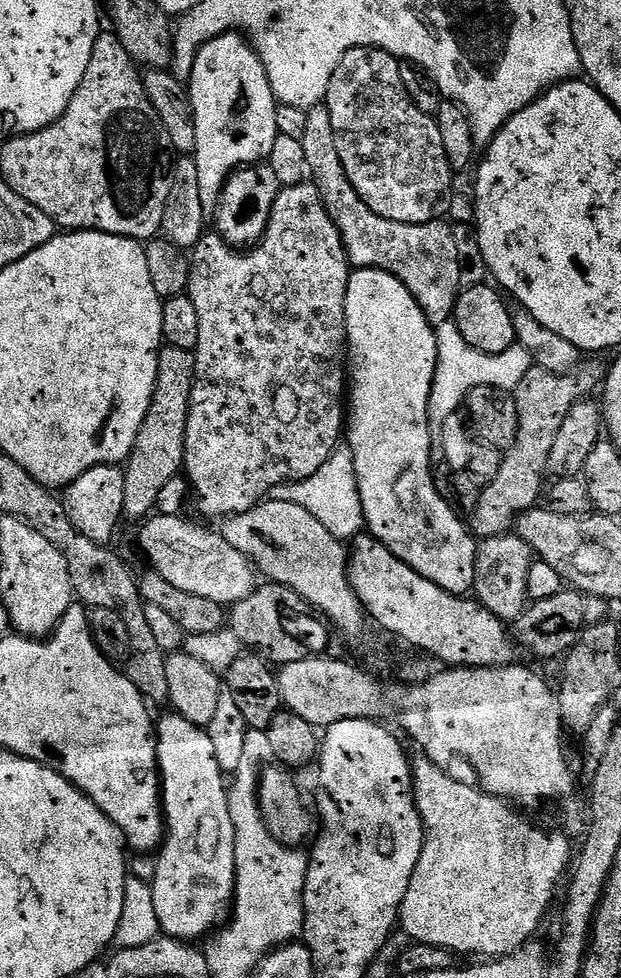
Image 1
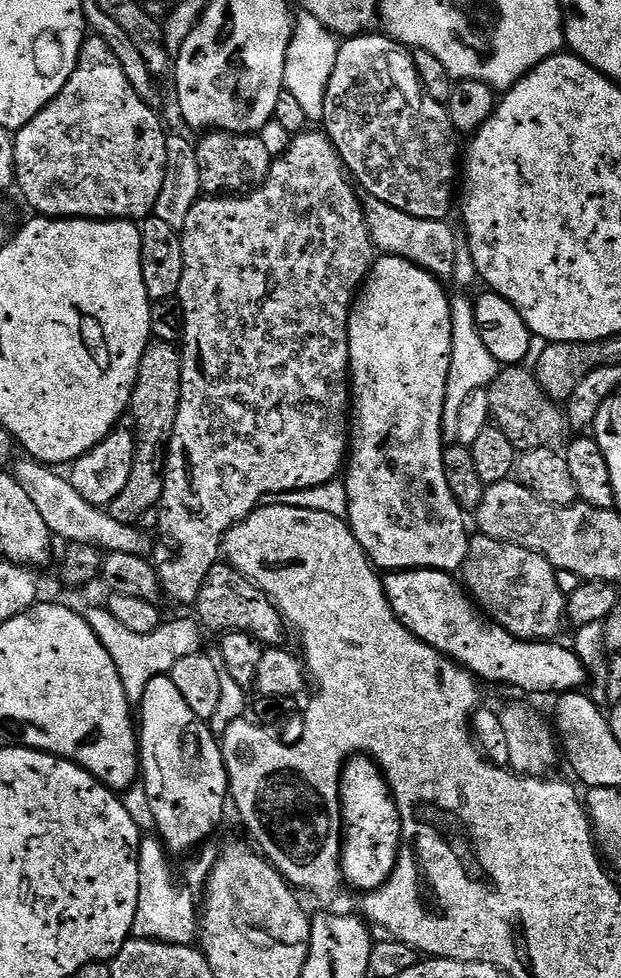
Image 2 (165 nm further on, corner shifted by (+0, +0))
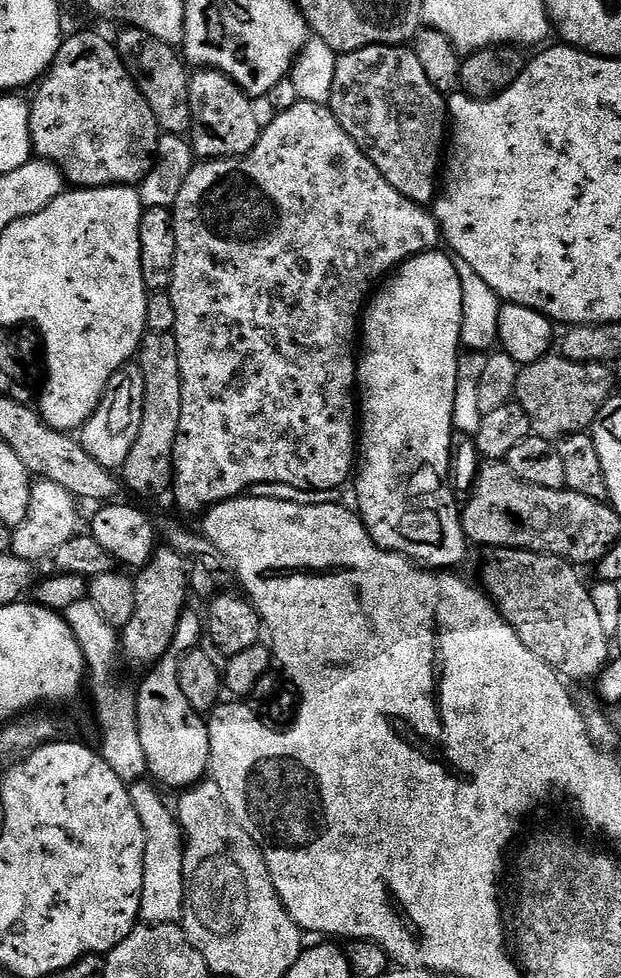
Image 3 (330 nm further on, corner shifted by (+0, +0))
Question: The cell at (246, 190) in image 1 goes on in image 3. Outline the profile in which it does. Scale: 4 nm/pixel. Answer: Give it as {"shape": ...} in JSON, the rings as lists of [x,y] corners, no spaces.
{"shape":[[[215,68],[193,71],[188,89],[192,107],[190,143],[193,153],[201,161],[235,160],[237,156],[246,156],[254,150],[260,141],[262,120],[256,117],[253,97]]]}

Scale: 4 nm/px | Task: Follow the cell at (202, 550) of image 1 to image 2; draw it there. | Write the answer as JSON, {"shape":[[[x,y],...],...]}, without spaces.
{"shape":[[[23,458],[11,465],[10,474],[20,483],[22,490],[34,501],[36,509],[42,513],[46,526],[57,541],[64,540],[68,544],[91,544],[105,553],[121,552],[147,557],[152,548],[152,540],[147,531],[139,527],[131,528],[111,516],[111,511],[96,508],[78,490],[74,490],[71,479],[67,475],[59,476],[55,467],[42,464],[39,460]]]}

